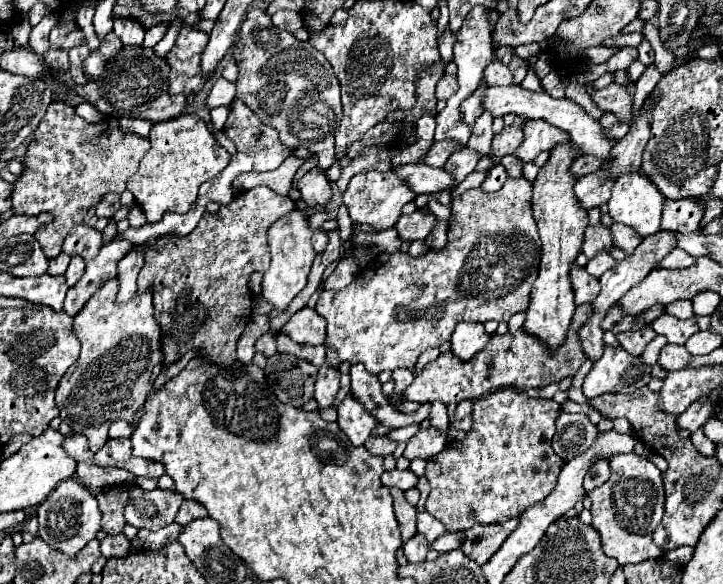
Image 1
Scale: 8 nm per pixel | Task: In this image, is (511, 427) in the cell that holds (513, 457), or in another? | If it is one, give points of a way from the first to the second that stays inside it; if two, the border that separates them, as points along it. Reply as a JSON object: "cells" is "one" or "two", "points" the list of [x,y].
{"cells":"one","points":[[515,445]]}

